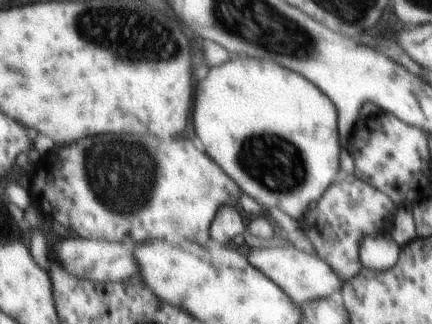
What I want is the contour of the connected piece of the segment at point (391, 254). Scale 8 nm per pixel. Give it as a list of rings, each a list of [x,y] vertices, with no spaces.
[[[387,234],[367,235],[359,243],[359,265],[373,271],[391,269],[399,252],[400,248]]]

